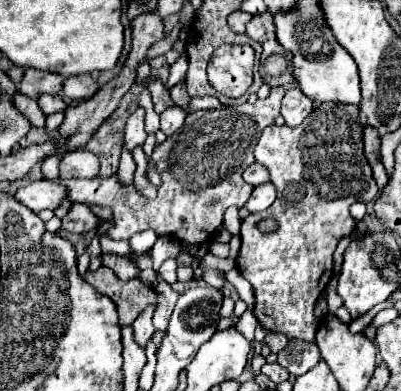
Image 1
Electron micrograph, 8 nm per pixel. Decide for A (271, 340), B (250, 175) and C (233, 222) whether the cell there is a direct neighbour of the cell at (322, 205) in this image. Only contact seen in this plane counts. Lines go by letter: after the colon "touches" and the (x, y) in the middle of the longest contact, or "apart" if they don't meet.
A: touches (279, 332)
B: touches (264, 168)
C: touches (240, 228)

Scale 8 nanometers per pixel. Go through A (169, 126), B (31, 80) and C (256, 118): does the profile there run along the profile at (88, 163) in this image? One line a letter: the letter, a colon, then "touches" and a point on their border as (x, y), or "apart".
A: apart
B: apart
C: touches (78, 178)

